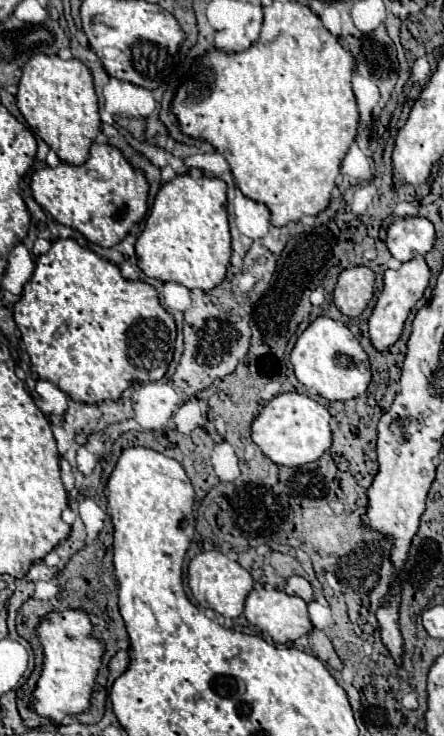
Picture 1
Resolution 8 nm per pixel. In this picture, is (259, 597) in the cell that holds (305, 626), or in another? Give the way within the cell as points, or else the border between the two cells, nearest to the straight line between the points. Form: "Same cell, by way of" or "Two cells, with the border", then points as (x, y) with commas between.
Same cell, by way of (280, 615)

